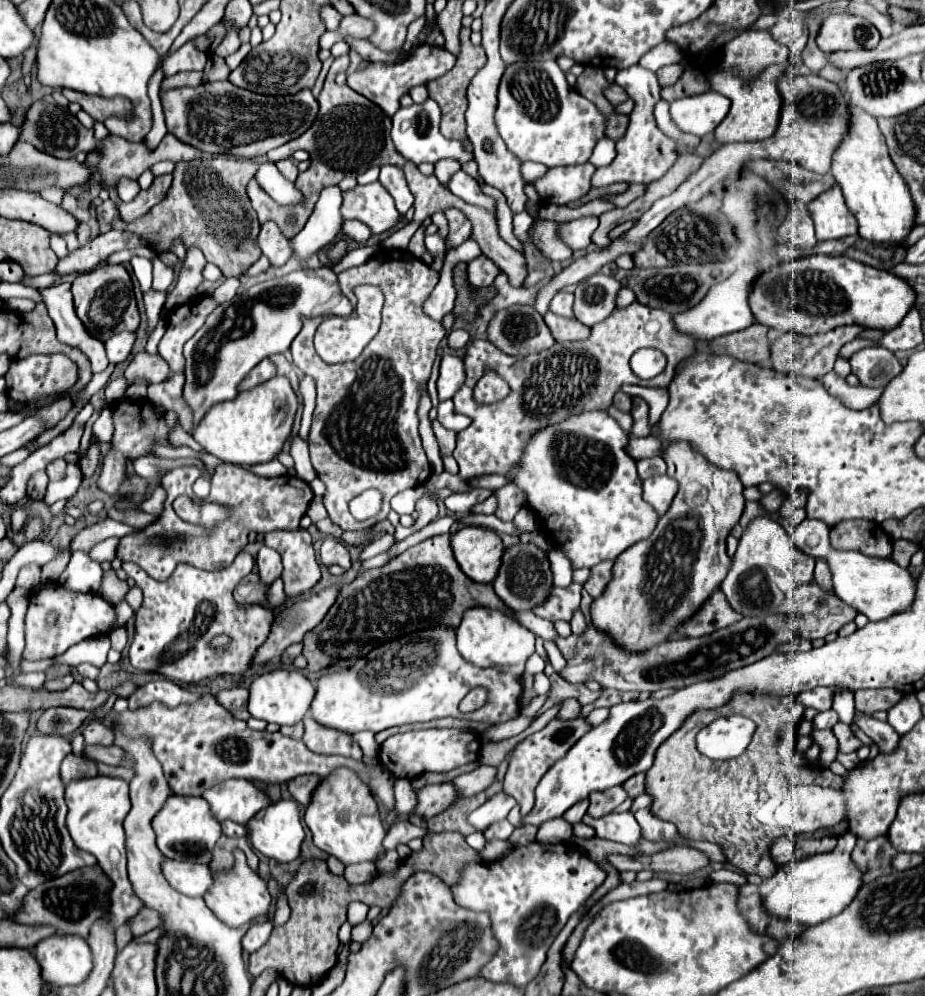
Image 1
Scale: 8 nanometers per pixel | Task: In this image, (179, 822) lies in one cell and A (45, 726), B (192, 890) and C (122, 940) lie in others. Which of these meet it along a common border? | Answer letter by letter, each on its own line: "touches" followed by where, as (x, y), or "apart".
A: apart
B: touches (186, 861)
C: apart

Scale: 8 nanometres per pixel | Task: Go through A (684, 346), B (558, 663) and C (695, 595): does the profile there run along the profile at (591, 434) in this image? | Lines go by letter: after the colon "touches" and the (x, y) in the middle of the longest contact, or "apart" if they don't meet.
A: touches (545, 429)
B: apart
C: touches (639, 541)

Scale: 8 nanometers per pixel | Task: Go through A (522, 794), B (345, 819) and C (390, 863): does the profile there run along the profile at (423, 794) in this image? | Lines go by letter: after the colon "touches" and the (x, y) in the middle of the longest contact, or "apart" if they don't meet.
A: apart
B: apart
C: apart

